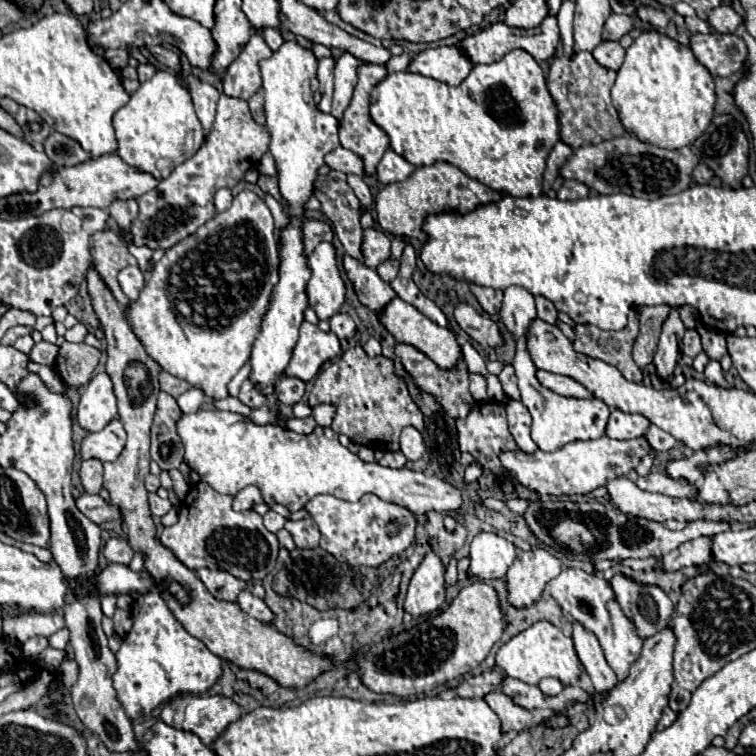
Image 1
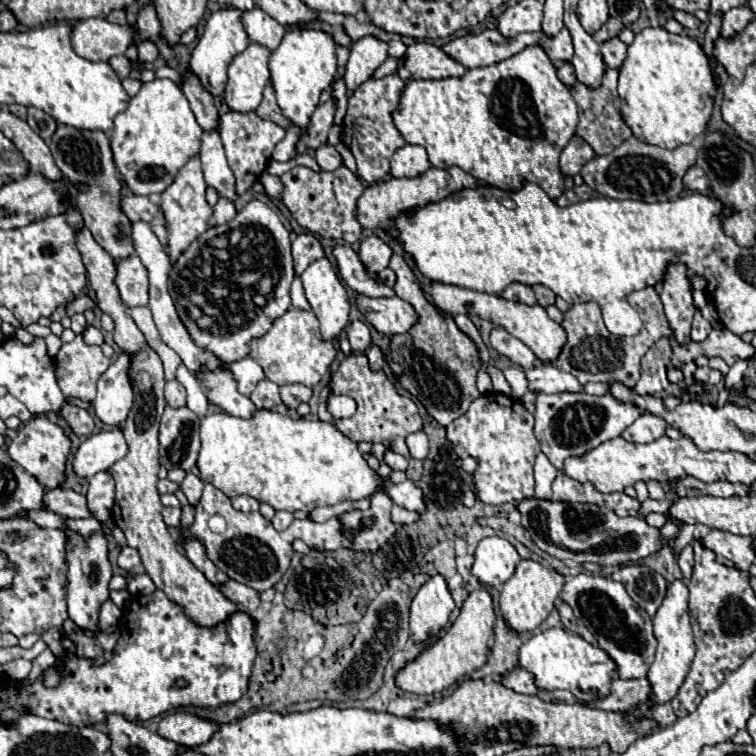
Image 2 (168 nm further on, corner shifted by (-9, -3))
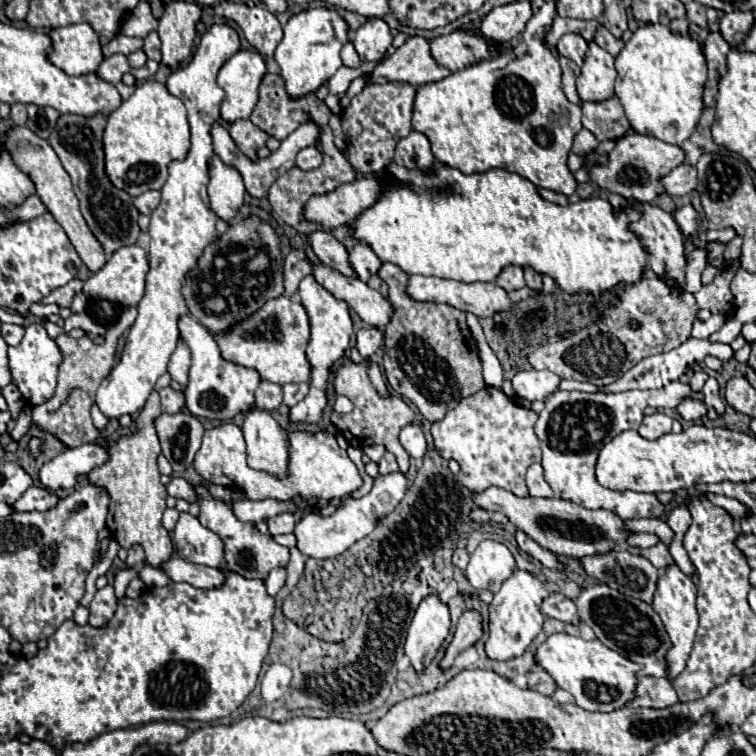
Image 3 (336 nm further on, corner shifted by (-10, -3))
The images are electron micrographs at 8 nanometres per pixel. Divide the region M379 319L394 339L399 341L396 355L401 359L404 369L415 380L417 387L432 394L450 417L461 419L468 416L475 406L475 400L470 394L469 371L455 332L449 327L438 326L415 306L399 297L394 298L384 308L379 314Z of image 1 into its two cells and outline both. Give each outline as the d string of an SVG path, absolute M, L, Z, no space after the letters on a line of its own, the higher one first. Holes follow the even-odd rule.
M396 297L384 311L379 314L379 319L383 325L390 331L394 339L399 343L410 344L420 352L423 352L443 370L453 370L459 364L459 360L463 359L462 348L459 346L457 335L449 327L438 326L436 322L432 322L419 312L415 306L404 302L402 298Z
M398 343L395 352L401 359L404 369L415 380L417 387L432 394L442 404L450 417L461 419L468 416L475 406L475 400L470 394L469 371L464 359L459 360L458 366L453 370L443 370L443 368L434 364L426 354L420 352L414 346L410 346L410 344Z

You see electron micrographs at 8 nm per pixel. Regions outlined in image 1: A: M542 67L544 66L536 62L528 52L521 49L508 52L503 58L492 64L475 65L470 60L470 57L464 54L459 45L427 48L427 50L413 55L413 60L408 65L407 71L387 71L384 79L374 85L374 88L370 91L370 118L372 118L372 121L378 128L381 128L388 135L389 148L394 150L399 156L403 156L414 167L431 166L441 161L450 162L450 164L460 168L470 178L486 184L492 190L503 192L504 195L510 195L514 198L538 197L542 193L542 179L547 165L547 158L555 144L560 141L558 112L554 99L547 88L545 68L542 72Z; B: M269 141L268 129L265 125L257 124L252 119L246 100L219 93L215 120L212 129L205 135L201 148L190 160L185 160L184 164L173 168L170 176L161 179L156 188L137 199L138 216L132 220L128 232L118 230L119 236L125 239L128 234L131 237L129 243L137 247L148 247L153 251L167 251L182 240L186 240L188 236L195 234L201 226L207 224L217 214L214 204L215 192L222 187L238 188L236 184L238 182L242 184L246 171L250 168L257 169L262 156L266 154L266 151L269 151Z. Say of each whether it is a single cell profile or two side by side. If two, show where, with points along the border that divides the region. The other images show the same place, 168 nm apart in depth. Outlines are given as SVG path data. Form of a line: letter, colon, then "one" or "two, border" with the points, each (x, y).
A: two, border (475, 65), (467, 76), (456, 85), (450, 85), (421, 73), (407, 71)
B: one

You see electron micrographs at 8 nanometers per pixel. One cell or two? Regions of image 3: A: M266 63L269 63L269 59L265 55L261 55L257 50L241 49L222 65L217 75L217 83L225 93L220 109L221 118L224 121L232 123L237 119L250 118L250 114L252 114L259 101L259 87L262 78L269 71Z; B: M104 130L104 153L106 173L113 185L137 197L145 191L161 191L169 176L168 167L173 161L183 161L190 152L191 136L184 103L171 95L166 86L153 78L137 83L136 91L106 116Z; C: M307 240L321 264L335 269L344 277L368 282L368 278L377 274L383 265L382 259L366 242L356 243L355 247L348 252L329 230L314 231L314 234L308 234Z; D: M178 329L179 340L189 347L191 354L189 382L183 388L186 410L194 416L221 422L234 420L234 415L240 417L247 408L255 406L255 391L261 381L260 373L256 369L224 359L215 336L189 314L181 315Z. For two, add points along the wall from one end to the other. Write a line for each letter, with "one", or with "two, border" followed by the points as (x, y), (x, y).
A: one
B: one
C: two, border (349, 252), (348, 260), (353, 273), (357, 277)
D: one

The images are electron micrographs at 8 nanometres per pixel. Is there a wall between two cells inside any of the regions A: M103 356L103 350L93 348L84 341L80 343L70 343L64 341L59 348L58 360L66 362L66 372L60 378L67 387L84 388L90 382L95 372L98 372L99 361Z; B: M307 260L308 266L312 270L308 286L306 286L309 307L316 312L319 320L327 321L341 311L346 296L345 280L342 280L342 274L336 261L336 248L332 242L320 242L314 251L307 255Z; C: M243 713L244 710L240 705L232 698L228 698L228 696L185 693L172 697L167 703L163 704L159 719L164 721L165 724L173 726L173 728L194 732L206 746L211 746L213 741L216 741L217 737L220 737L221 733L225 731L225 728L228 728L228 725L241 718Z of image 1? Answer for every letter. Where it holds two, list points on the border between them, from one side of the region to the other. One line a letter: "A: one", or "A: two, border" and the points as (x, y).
A: one
B: one
C: one

